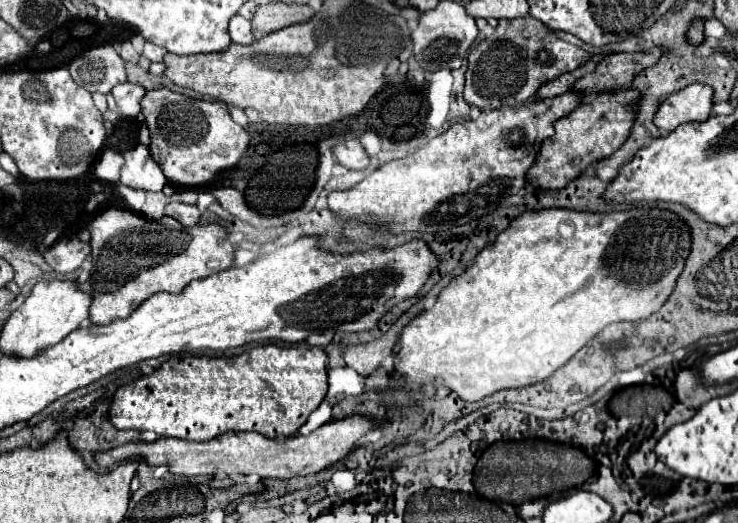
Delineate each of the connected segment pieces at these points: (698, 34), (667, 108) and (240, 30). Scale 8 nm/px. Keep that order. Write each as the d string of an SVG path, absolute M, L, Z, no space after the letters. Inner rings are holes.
M696 17L692 21L692 25L690 25L688 33L686 33L686 39L688 39L690 45L702 45L702 41L704 41L704 23L706 21L708 19L704 19L704 17Z
M702 83L688 85L666 97L654 115L654 125L664 131L674 131L688 121L706 121L712 113L712 89Z
M240 15L232 17L232 21L230 21L230 37L232 37L232 43L250 45L254 41L252 29L250 29L250 21L240 17Z

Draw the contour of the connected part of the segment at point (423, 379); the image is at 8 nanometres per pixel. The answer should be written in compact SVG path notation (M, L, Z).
M530 209L524 211L520 217L516 217L506 231L502 231L496 241L488 247L484 247L476 255L476 263L468 267L462 275L454 277L448 287L442 289L442 293L436 299L436 305L432 309L426 309L418 317L414 317L400 335L400 351L396 353L394 371L404 375L394 387L404 385L432 385L436 377L442 377L446 387L456 391L464 401L480 401L486 395L492 395L500 389L508 387L526 387L538 381L548 379L558 367L562 367L580 347L586 345L598 331L602 331L610 323L618 321L640 321L656 313L666 299L672 295L674 285L684 269L684 261L690 255L690 229L682 217L678 217L674 211L666 209L630 209L630 211L612 211L612 213L578 213L574 209Z

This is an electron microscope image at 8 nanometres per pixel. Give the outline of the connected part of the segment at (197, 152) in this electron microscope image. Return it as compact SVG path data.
M156 89L144 95L142 115L152 137L150 155L158 161L168 181L178 187L208 183L218 171L236 165L250 143L248 131L232 121L226 103L198 101L170 89Z

